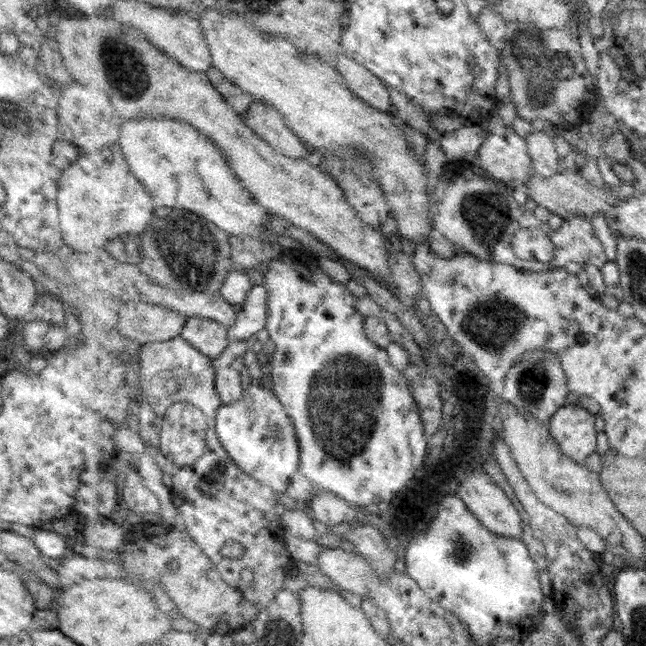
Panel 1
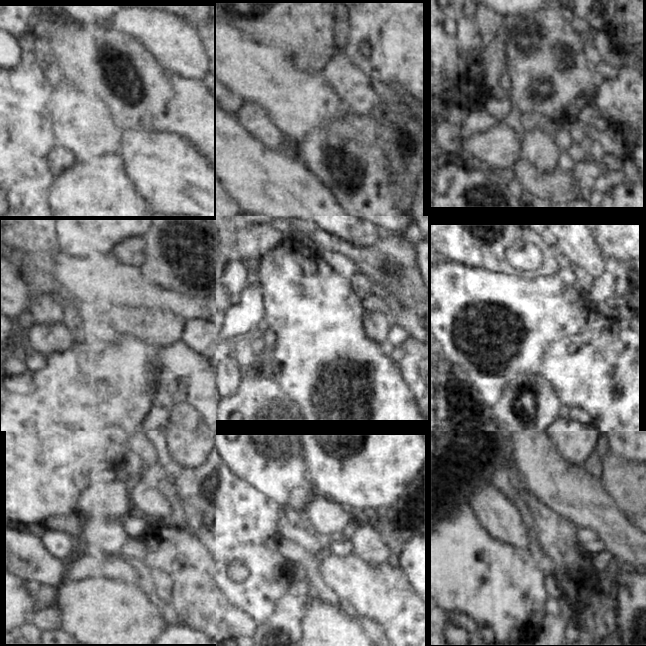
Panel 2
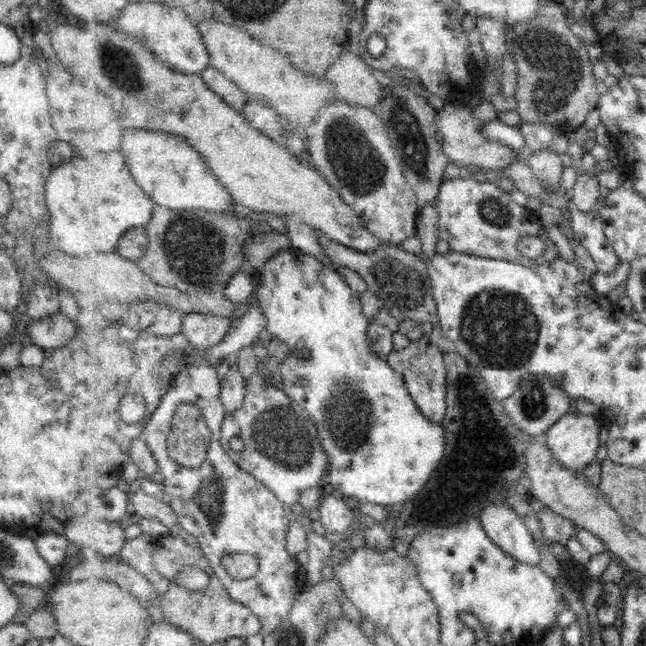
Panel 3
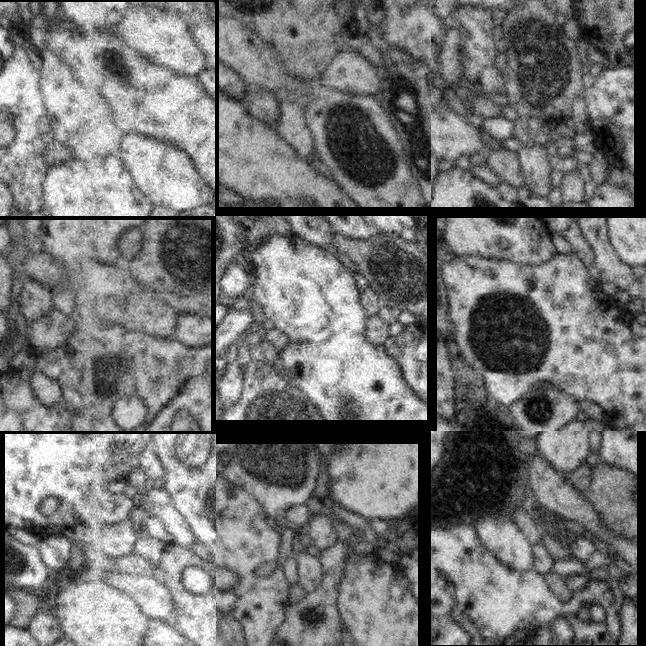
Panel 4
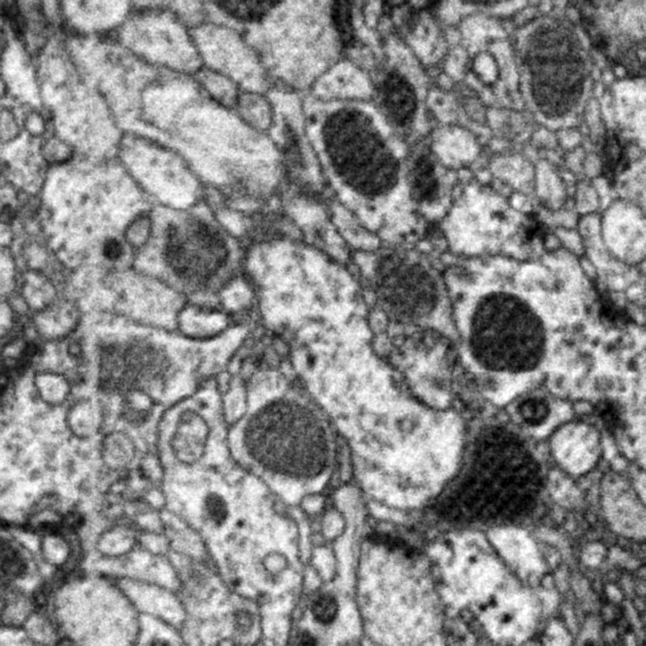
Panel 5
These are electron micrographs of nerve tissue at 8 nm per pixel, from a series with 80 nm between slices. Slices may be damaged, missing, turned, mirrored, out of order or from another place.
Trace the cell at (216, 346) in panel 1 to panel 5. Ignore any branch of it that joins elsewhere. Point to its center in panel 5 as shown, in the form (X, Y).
(196, 322)

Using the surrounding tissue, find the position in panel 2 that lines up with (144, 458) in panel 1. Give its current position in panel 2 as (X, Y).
(149, 456)

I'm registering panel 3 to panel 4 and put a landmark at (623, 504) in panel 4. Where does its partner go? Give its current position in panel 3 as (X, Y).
(633, 505)

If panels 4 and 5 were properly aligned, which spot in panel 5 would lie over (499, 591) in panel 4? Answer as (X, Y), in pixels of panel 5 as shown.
(509, 592)

